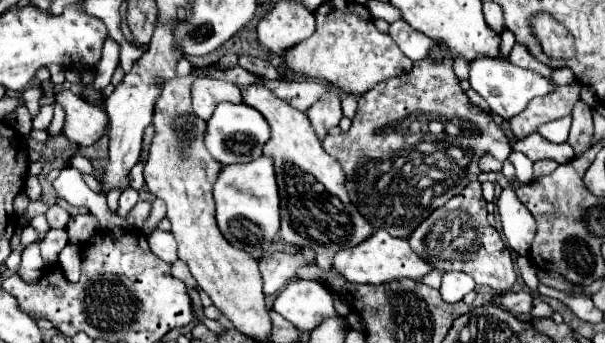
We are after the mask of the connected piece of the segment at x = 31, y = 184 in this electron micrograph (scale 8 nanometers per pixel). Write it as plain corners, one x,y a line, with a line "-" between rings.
28,175
25,182
24,193
30,198
32,201
40,198
42,194
42,188
39,180
34,175

